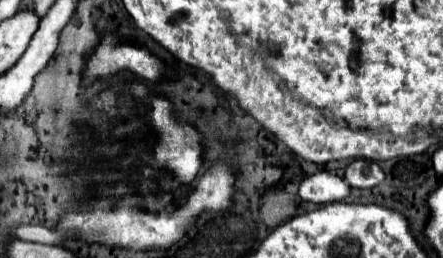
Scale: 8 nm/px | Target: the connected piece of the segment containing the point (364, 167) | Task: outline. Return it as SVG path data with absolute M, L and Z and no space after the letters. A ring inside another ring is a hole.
M357 159L351 161L345 169L345 179L349 181L351 187L357 189L371 189L383 181L383 171L375 161L369 159Z

